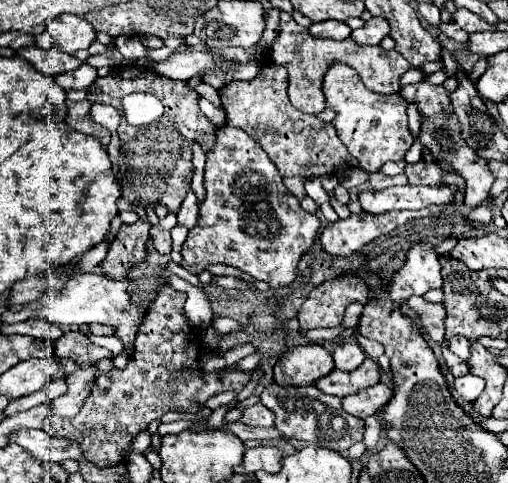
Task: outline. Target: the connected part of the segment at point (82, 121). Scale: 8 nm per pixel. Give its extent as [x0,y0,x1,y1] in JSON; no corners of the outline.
[66,100,112,146]

